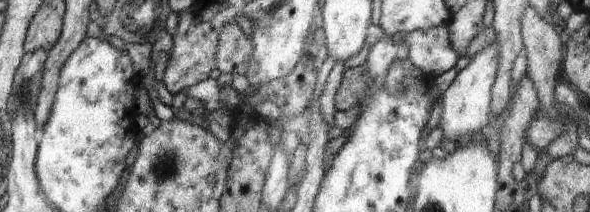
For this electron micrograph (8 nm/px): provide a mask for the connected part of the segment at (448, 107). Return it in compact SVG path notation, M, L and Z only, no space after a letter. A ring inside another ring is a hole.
M493 41L487 47L483 47L470 58L468 65L457 72L454 81L441 95L439 127L443 129L443 135L447 139L460 143L473 138L477 132L489 123L489 116L492 113L490 106L492 87L499 65L499 45L497 45L497 41Z

